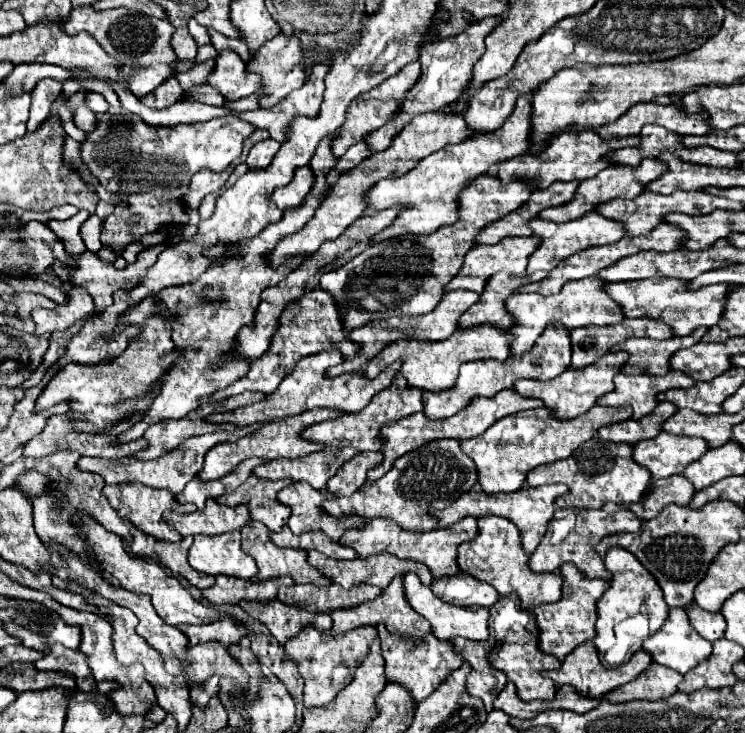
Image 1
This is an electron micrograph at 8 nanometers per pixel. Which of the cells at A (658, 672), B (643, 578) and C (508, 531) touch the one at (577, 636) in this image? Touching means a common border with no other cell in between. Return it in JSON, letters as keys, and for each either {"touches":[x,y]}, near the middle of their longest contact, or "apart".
{"A":"apart","B":{"touches":[596,608]},"C":{"touches":[560,594]}}

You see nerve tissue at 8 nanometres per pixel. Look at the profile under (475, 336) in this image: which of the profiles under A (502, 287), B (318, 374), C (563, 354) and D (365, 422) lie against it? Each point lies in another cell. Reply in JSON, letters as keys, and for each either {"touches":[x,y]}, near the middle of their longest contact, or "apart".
{"A":{"touches":[482,326]},"B":{"touches":[370,378]},"C":{"touches":[460,368]},"D":{"touches":[408,384]}}

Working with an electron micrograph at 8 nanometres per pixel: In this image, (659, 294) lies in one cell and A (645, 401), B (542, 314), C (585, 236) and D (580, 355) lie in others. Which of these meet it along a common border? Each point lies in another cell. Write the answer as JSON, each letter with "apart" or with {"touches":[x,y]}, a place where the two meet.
{"A":"apart","B":{"touches":[613,300]},"C":"apart","D":{"touches":[653,319]}}

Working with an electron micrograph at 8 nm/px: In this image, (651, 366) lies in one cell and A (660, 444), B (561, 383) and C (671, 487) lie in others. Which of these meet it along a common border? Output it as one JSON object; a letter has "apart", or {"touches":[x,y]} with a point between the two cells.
{"A":"apart","B":{"touches":[627,357]},"C":"apart"}

